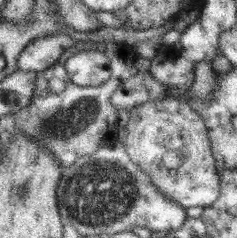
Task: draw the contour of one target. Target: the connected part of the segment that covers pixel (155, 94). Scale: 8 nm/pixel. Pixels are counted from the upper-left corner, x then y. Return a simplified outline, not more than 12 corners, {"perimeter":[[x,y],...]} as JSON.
{"perimeter":[[150,71],[138,72],[112,94],[131,112],[170,96]]}

